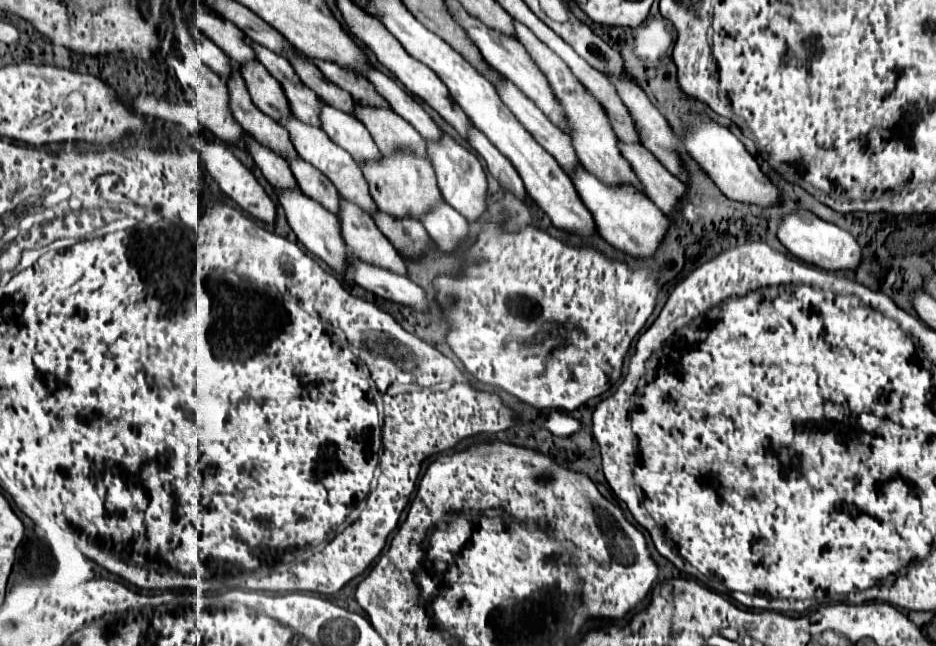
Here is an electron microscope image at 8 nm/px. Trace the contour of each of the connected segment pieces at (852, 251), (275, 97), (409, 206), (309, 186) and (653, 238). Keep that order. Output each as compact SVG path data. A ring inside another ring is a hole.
M794 211L782 217L778 227L778 239L792 255L826 271L850 271L862 263L862 251L858 241L848 231L828 221L822 221L810 211Z
M250 61L250 65L242 65L240 73L248 85L254 105L262 113L270 115L274 121L282 121L288 117L288 113L292 113L282 85L268 73L262 63Z
M414 153L382 157L380 161L362 165L362 173L370 185L372 197L378 203L378 209L382 209L390 217L396 217L396 219L412 217L412 219L422 221L422 217L430 213L436 205L446 203L438 189L438 181L436 181L436 173L432 165L426 159L416 157Z
M296 159L296 161L288 161L288 163L290 163L292 173L298 181L298 187L304 191L304 195L312 197L320 205L324 205L324 209L338 215L340 197L338 197L336 187L332 185L332 181L326 175L322 175L318 169L314 169L310 163L306 163L304 159Z
M576 167L576 171L570 175L582 201L592 211L600 235L618 251L634 257L634 259L648 259L652 257L662 241L668 235L670 219L642 193L636 189L630 189L630 185L620 187L606 187L596 177L592 177L584 167Z

